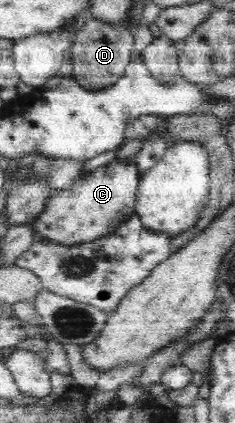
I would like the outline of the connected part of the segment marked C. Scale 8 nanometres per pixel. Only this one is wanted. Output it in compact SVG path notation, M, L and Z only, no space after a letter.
M115 159L82 174L72 187L53 191L44 211L32 223L36 242L74 246L107 236L135 213L139 179L140 172L133 162Z

